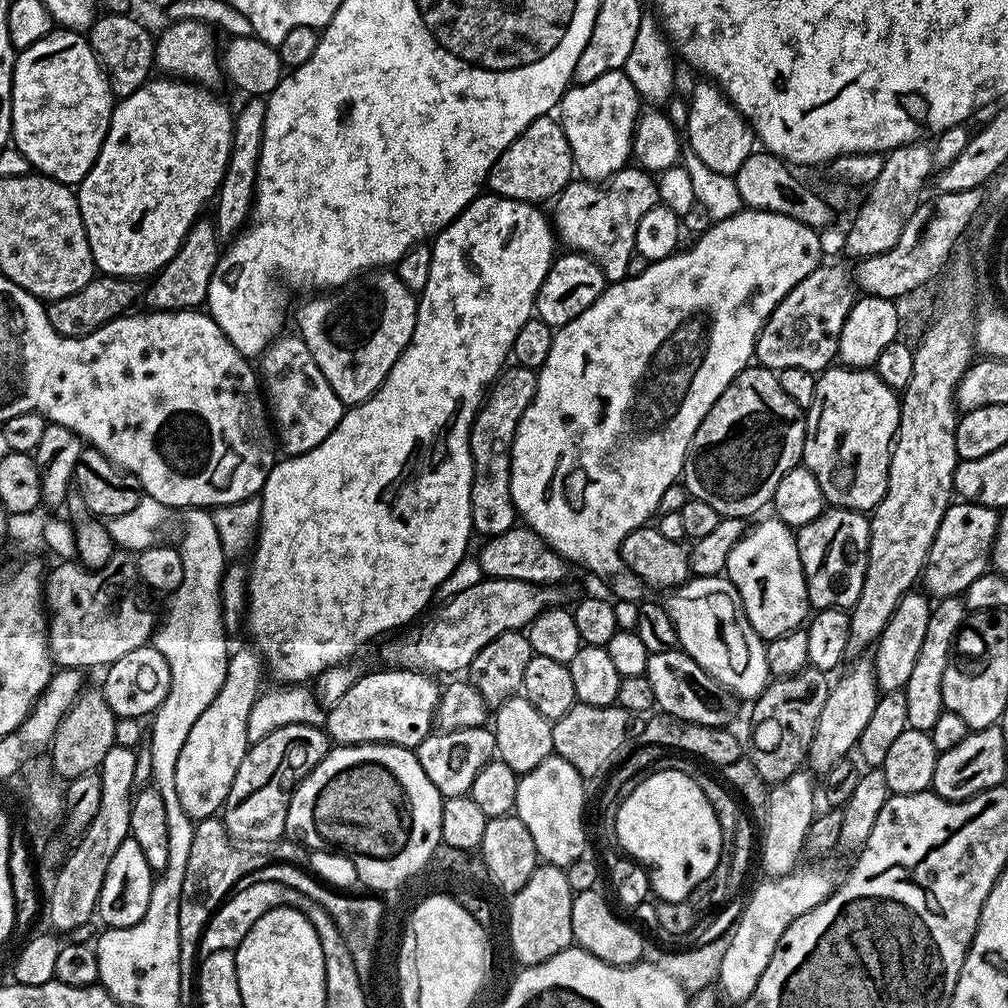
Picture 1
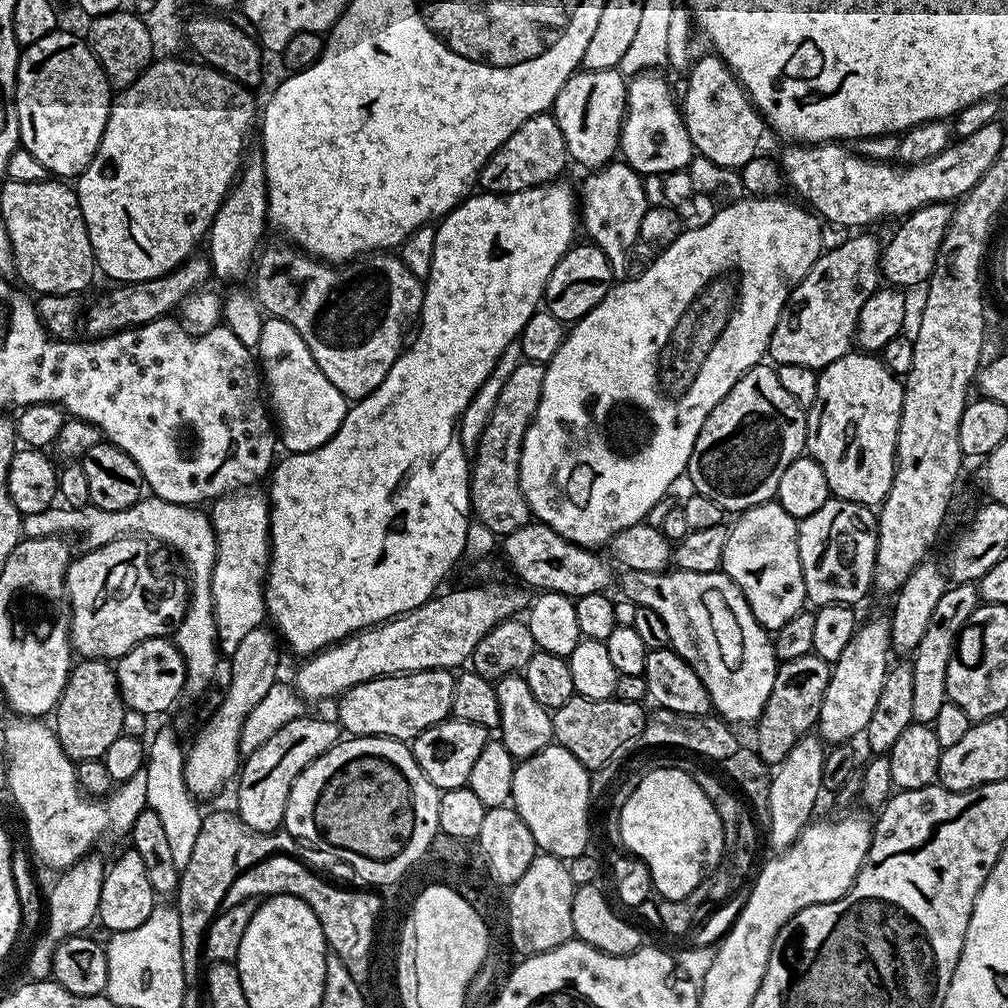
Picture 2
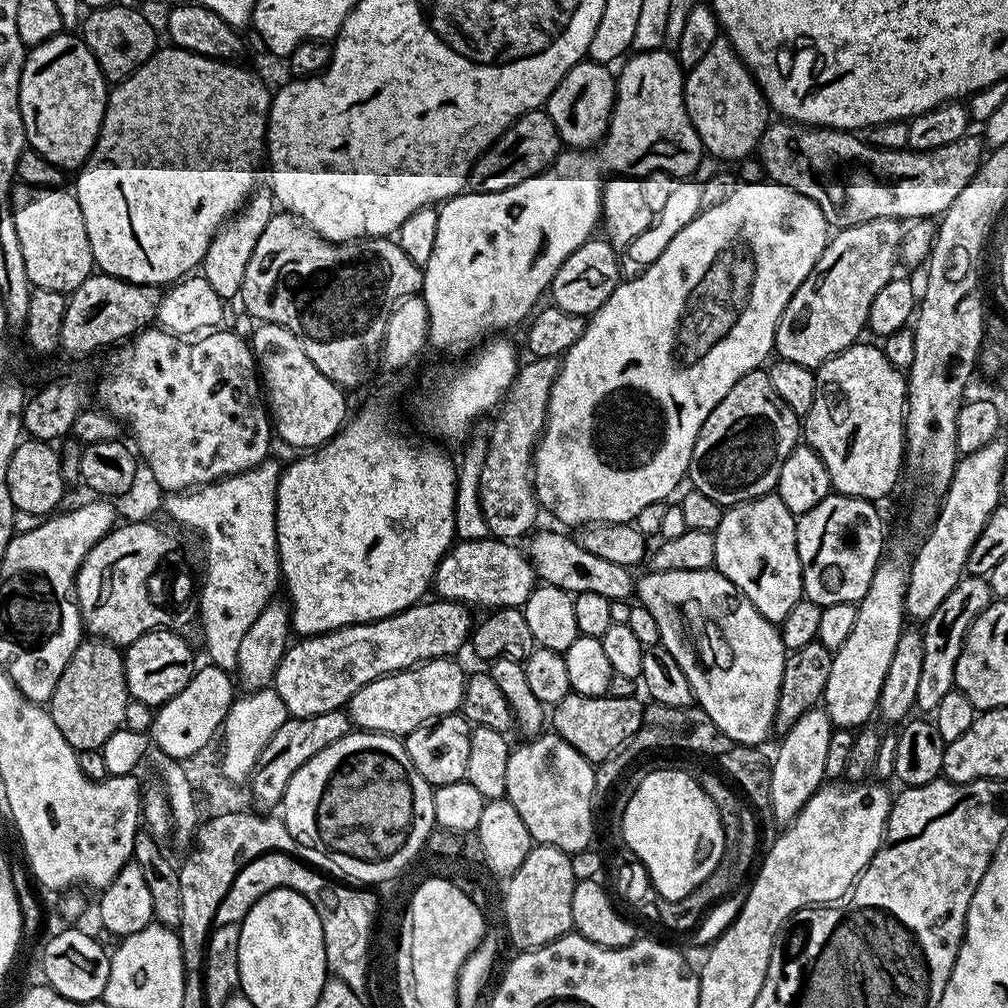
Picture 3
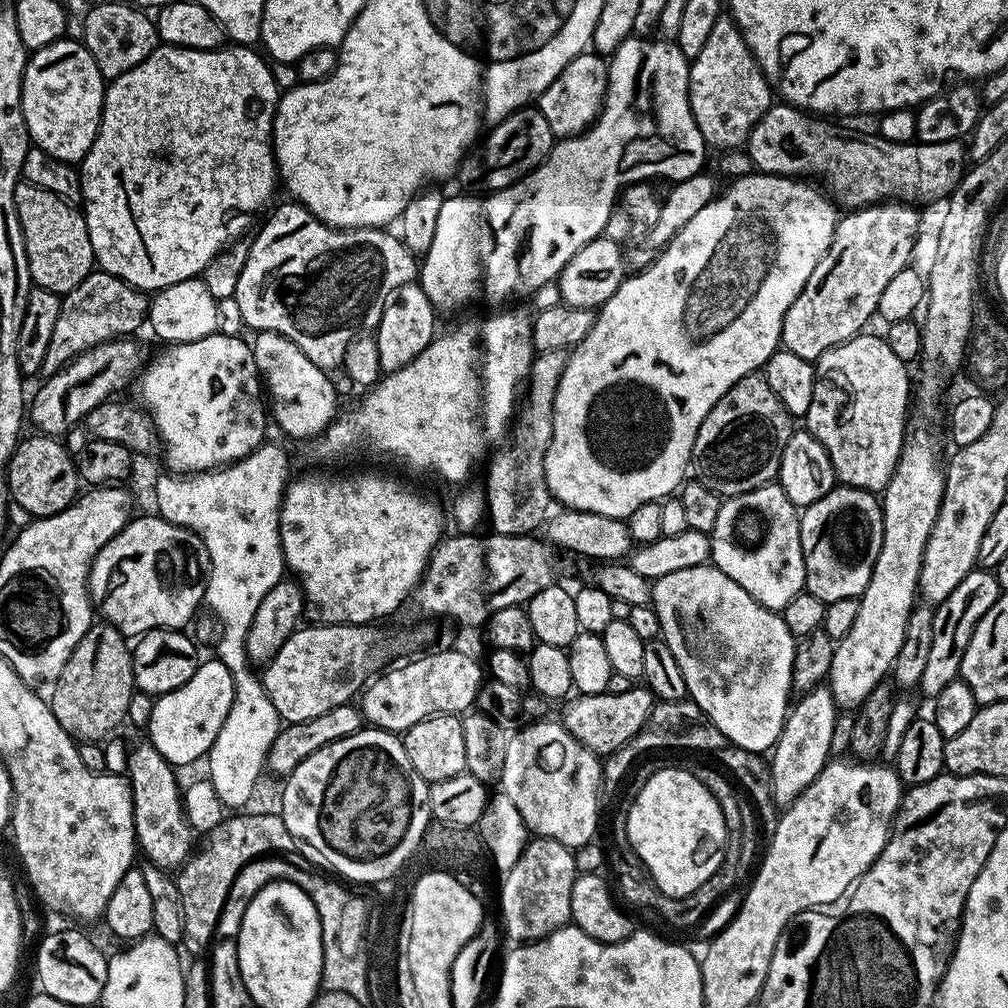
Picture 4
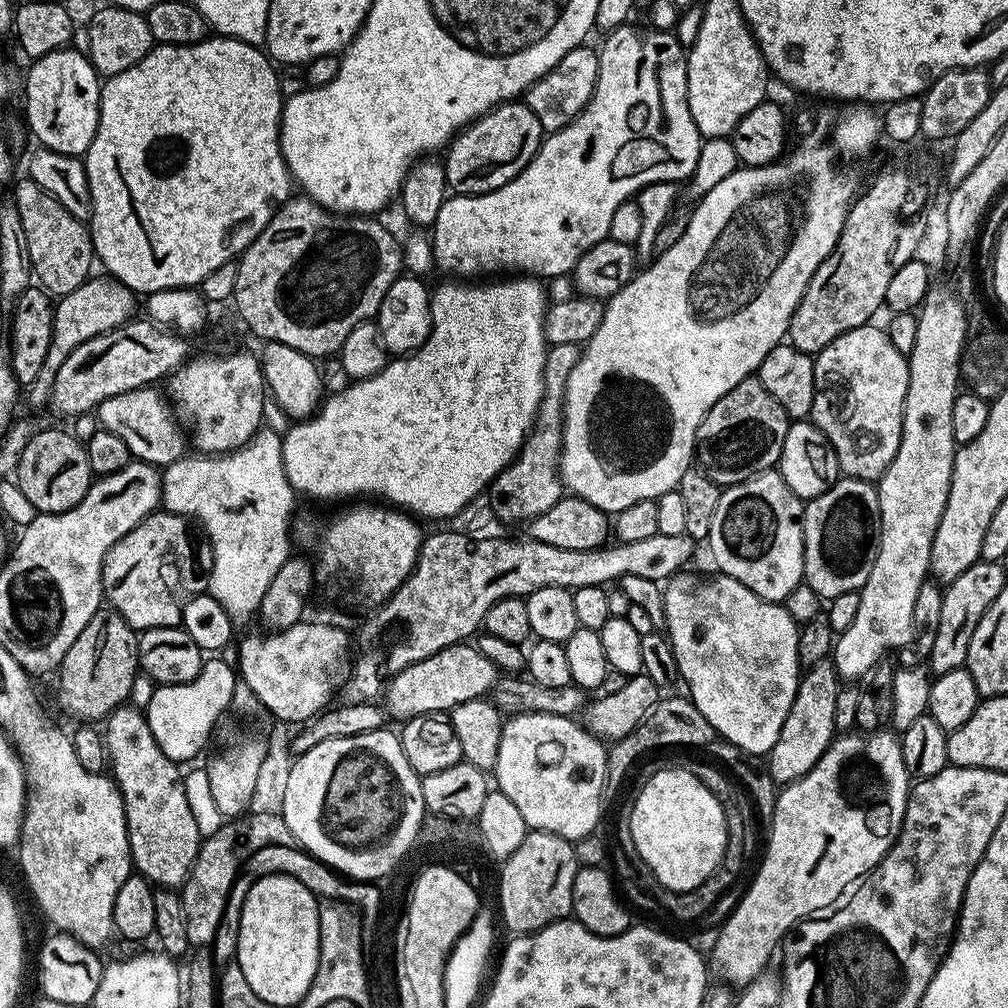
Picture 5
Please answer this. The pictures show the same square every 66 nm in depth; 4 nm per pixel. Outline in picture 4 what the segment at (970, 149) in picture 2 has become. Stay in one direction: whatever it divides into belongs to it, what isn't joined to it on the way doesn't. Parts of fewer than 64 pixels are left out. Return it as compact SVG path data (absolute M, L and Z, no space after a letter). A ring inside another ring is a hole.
M787 102L773 103L750 130L746 151L757 172L797 178L821 176L831 199L844 210L866 208L889 198L917 196L932 200L947 192L955 193L970 160L968 149L960 140L899 144L884 140L879 134L847 140L838 129L816 120L819 119Z

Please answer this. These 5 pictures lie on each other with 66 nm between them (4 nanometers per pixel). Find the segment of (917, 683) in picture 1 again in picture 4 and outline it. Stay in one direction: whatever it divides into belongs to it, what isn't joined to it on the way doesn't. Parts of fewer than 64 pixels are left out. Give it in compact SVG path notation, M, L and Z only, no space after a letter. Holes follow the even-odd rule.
M973 570L950 590L950 594L941 604L934 608L934 638L932 639L930 655L926 661L926 671L922 673L918 688L924 691L928 698L934 698L937 693L950 681L957 679L962 666L962 654L966 654L966 646L970 642L970 634L974 634L974 626L994 606L994 602L1001 596L1002 589L996 580L996 573L992 570Z

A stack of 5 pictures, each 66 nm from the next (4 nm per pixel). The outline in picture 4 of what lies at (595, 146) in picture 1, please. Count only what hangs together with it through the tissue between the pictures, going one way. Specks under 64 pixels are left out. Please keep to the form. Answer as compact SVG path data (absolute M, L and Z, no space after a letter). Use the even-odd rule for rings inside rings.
M592 50L581 51L557 72L555 80L548 81L538 97L538 107L542 118L550 122L553 137L577 136L595 122L604 105L604 95L608 89L608 60Z

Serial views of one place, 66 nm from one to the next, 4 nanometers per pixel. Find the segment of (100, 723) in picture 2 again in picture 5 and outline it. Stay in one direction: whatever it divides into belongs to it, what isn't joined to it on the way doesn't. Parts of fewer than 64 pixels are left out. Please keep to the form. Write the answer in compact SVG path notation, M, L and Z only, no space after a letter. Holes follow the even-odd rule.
M102 606L86 622L86 630L74 638L74 646L62 658L60 675L60 704L80 722L103 721L113 710L128 700L134 678L140 667L140 641L137 629L122 618L117 608Z

